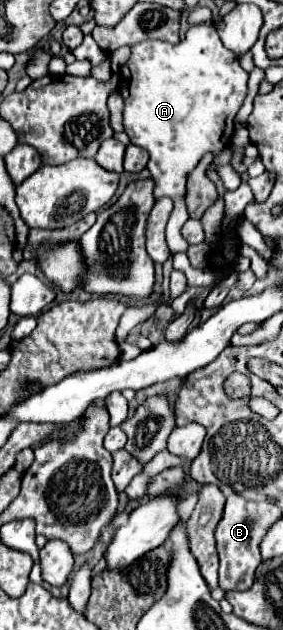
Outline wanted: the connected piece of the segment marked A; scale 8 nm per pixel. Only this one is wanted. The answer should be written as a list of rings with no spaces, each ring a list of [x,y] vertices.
[[[201,23],[193,25],[185,39],[177,45],[165,43],[165,41],[143,41],[131,47],[129,61],[121,67],[121,81],[127,81],[127,93],[125,93],[125,107],[123,107],[123,123],[125,133],[129,135],[133,145],[139,145],[149,151],[149,163],[147,169],[151,171],[151,179],[155,181],[155,199],[171,197],[175,203],[175,211],[166,225],[166,241],[171,253],[185,251],[189,245],[181,237],[181,227],[189,219],[184,195],[186,192],[187,173],[193,171],[199,163],[199,159],[205,153],[221,153],[227,147],[227,117],[231,115],[229,123],[229,139],[233,135],[233,117],[239,111],[245,95],[247,95],[247,79],[249,73],[239,65],[239,59],[223,47],[215,25],[213,23]]]

